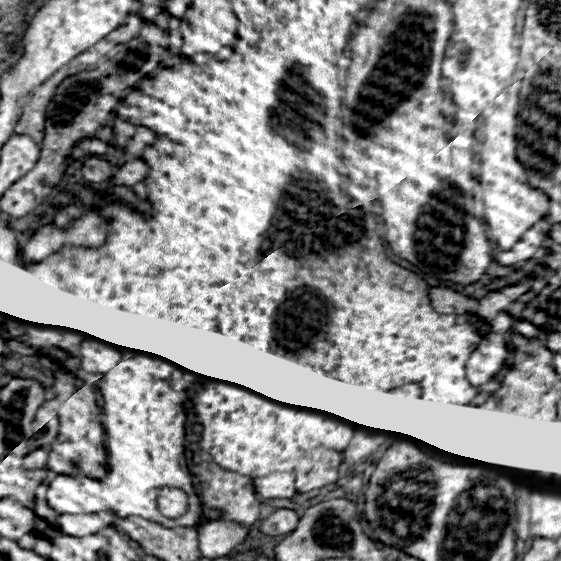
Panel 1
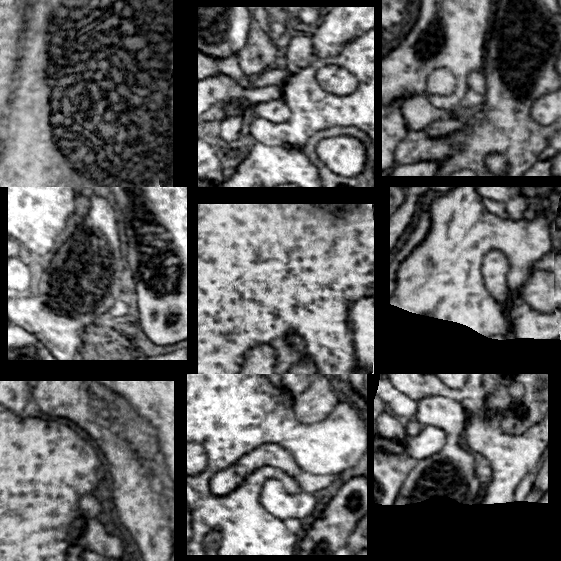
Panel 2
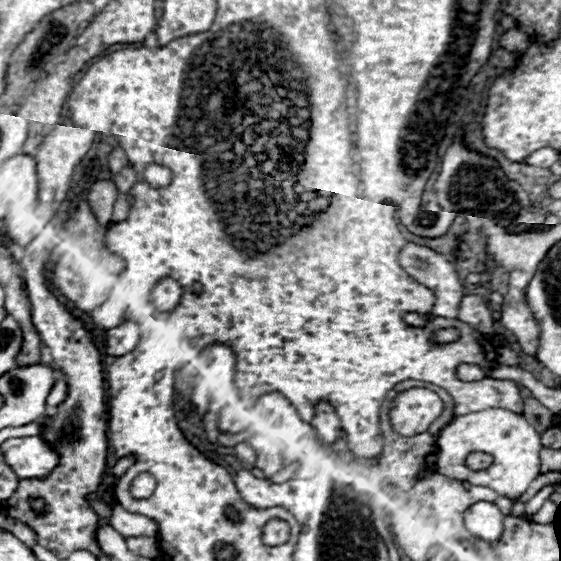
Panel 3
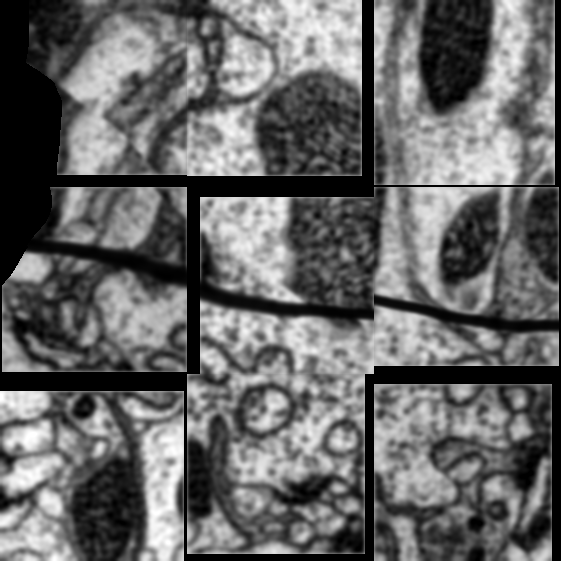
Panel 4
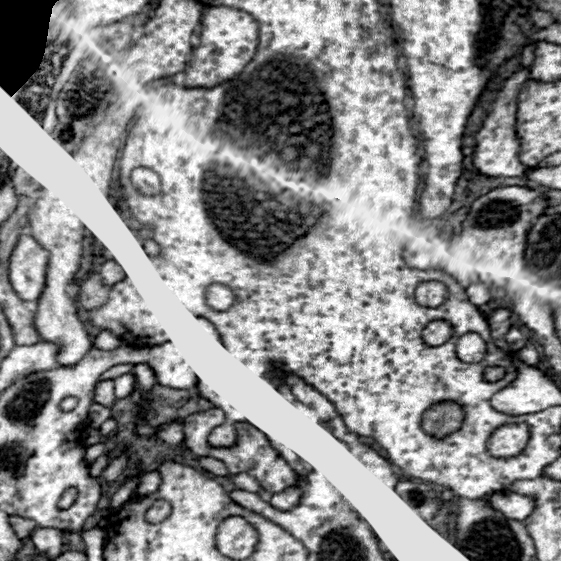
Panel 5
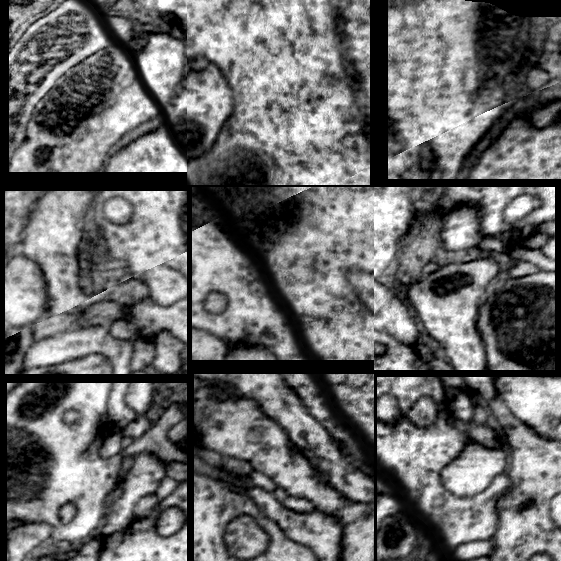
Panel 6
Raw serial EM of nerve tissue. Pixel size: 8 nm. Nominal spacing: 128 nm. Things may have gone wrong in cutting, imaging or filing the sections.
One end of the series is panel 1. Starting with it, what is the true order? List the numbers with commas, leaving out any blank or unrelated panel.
1, 4, 2, 3, 5, 6

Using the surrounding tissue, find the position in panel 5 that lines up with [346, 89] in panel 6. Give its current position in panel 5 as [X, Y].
[389, 11]

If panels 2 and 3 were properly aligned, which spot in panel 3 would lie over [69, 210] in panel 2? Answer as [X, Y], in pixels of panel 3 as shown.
[503, 119]

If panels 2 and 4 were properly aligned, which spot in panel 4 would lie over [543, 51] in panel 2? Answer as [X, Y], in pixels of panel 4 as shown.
[87, 513]

